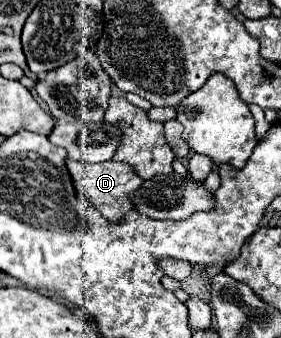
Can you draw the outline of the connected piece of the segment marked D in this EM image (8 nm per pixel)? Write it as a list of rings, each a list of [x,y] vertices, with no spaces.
[[[66,161],[78,189],[86,195],[86,199],[110,221],[118,221],[126,211],[132,211],[130,197],[134,191],[142,185],[142,179],[128,167],[126,163],[114,163],[114,161],[104,161],[104,163],[84,163],[84,161]]]

